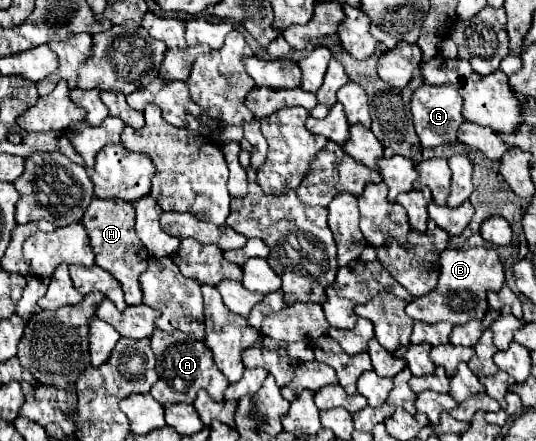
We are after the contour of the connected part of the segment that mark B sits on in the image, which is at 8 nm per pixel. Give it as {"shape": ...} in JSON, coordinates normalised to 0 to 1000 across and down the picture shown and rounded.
{"shape":[[[836,560],[821,578],[821,624],[817,646],[799,669],[776,673],[765,692],[757,692],[757,714],[772,728],[791,732],[817,732],[836,728],[843,737],[866,737],[881,723],[899,723],[910,687],[907,660],[933,660],[940,646],[940,605],[925,565],[918,560],[877,560],[877,565],[851,565]]]}

